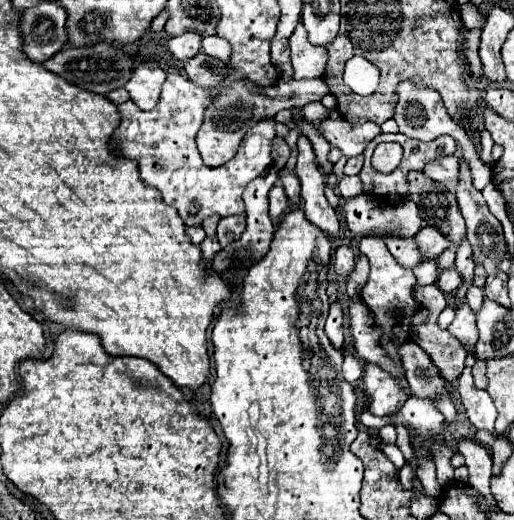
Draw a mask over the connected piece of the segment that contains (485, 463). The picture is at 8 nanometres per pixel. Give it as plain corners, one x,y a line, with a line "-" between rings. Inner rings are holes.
461,438
457,442
457,452
465,456
465,466
469,468
469,484
477,492
485,494
489,504
495,504
495,500
489,494
489,480
493,476
493,462
491,454
485,450
483,444
471,440
471,438

